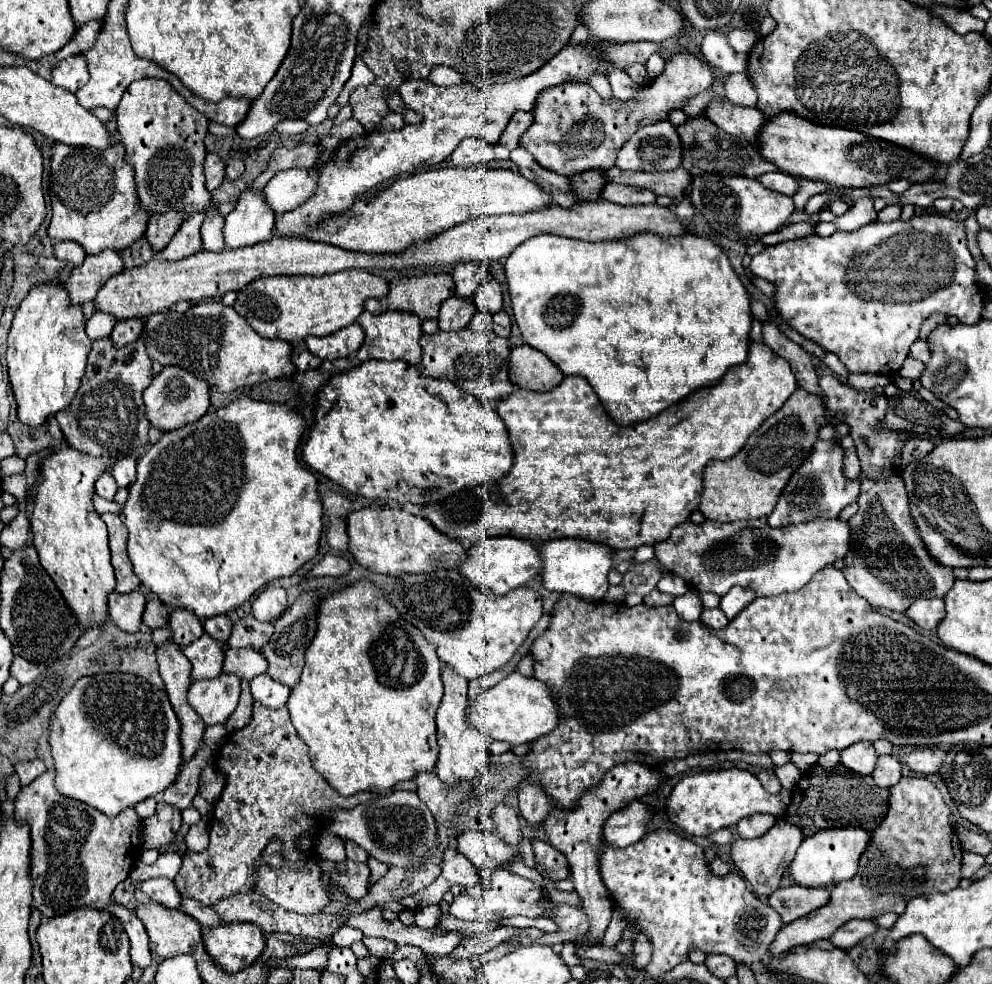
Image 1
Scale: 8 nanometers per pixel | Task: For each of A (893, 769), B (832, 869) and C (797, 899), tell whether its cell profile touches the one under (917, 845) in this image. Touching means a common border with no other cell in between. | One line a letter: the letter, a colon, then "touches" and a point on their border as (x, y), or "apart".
A: touches (897, 781)
B: touches (857, 865)
C: touches (812, 910)

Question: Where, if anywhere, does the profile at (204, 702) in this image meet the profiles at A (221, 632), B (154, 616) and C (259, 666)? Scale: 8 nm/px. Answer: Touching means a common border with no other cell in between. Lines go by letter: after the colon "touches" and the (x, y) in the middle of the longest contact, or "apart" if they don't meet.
A: apart
B: apart
C: touches (234, 673)

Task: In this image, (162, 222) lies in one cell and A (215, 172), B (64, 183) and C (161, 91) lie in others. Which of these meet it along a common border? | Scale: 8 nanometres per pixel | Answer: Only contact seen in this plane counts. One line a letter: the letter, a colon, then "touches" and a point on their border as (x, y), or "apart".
A: apart
B: touches (146, 226)
C: touches (169, 209)

